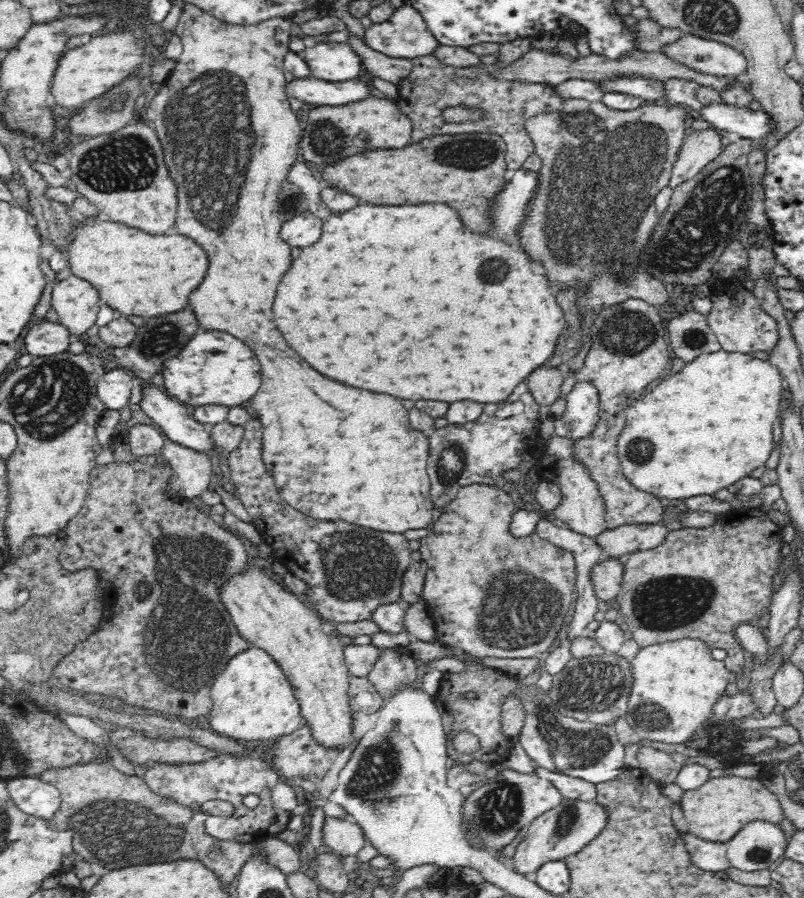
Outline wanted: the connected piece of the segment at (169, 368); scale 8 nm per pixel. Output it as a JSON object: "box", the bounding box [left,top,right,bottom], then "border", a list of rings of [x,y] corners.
{"box":[161,329,261,408],"border":[[[206,329],[194,334],[178,356],[164,362],[161,373],[164,391],[190,408],[212,403],[228,408],[247,406],[261,387],[260,364],[254,352],[238,338],[218,330]]]}

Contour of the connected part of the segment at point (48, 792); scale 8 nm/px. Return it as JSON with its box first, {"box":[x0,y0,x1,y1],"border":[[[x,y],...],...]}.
{"box":[7,776,61,821],"border":[[[18,776],[7,780],[14,803],[26,814],[52,821],[61,804],[59,790],[38,777]]]}

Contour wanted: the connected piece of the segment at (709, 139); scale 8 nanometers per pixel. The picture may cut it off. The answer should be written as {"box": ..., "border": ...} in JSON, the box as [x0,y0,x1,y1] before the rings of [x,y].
{"box":[669,127,723,188],"border":[[[714,127],[705,130],[695,130],[678,149],[675,163],[673,164],[669,186],[674,188],[694,175],[698,174],[706,164],[713,161],[723,149],[720,136]]]}

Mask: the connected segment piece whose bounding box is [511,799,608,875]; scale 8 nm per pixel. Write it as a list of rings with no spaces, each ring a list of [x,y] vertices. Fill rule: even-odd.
[[[563,799],[558,806],[547,810],[531,822],[529,830],[516,847],[511,867],[523,875],[528,872],[535,874],[545,862],[562,860],[576,854],[606,828],[607,820],[606,807],[595,800],[586,802]]]

